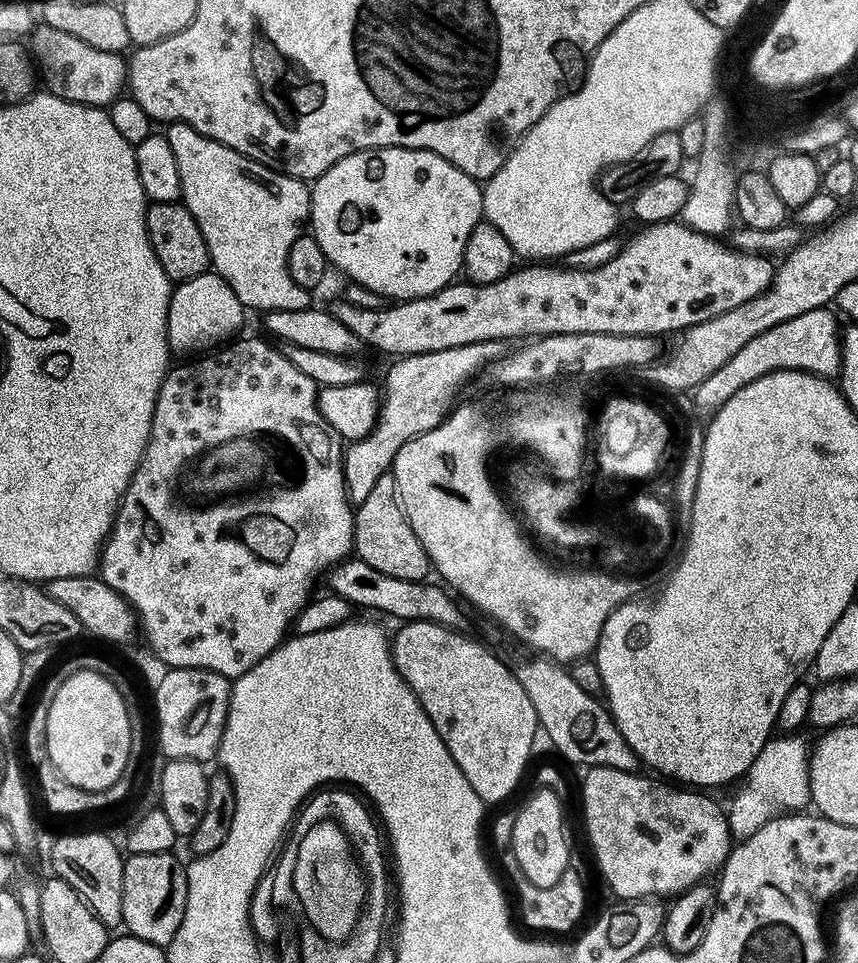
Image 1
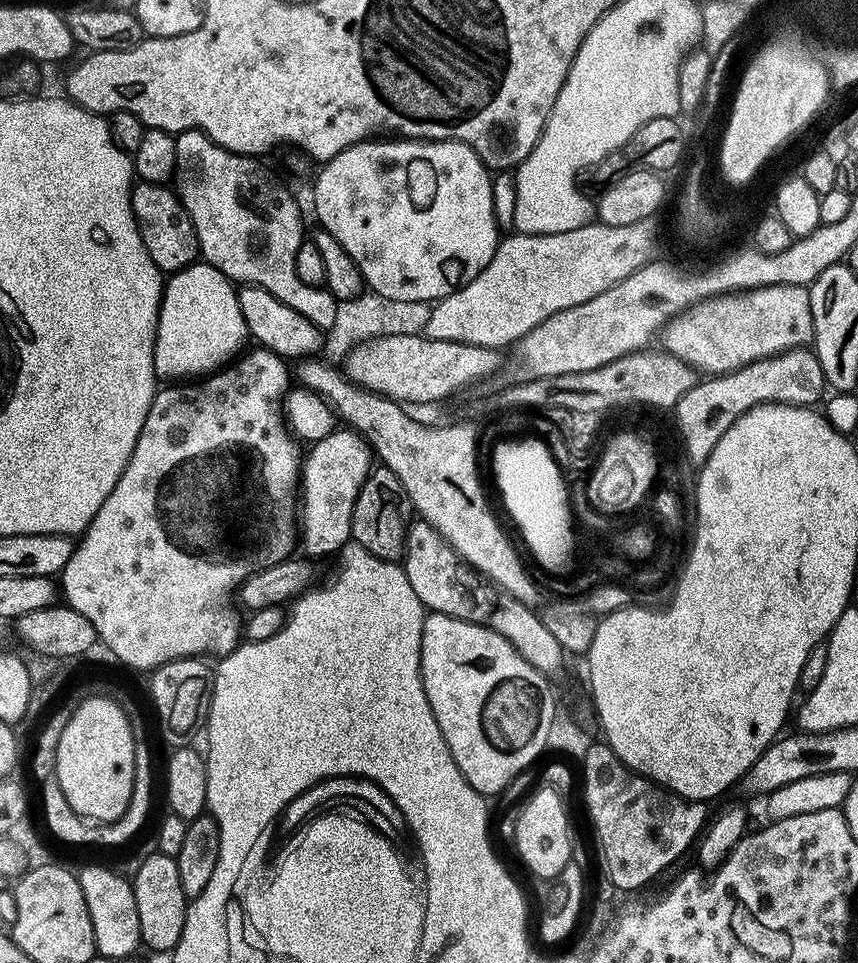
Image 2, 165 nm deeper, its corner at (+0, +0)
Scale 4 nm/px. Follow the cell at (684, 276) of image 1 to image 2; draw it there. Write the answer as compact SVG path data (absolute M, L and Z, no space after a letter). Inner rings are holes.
M779 284L705 298L685 307L680 315L673 316L663 329L663 336L663 347L676 360L689 360L692 364L724 364L727 360L736 360L732 361L735 367L741 368L811 341L808 289ZM731 344L736 344L736 348L728 348Z

